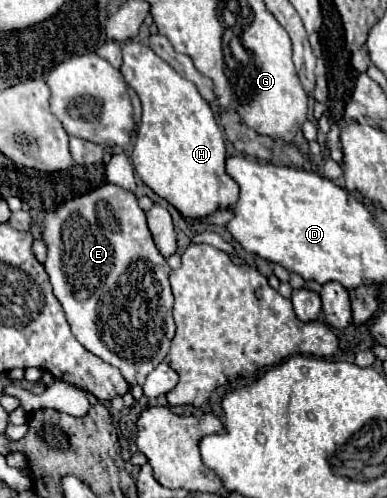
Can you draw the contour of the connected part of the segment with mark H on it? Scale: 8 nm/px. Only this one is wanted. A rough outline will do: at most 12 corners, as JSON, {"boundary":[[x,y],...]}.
{"boundary":[[149,47],[121,73],[143,105],[141,181],[185,219],[239,199],[211,105]]}

